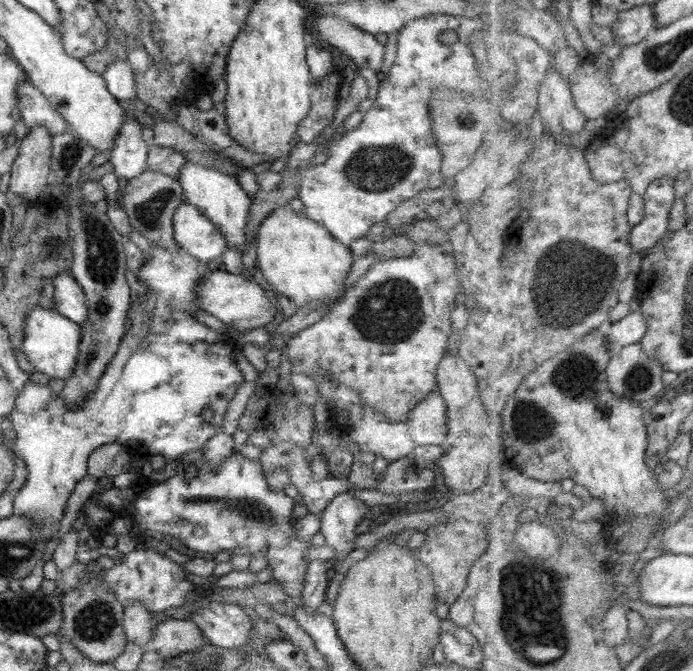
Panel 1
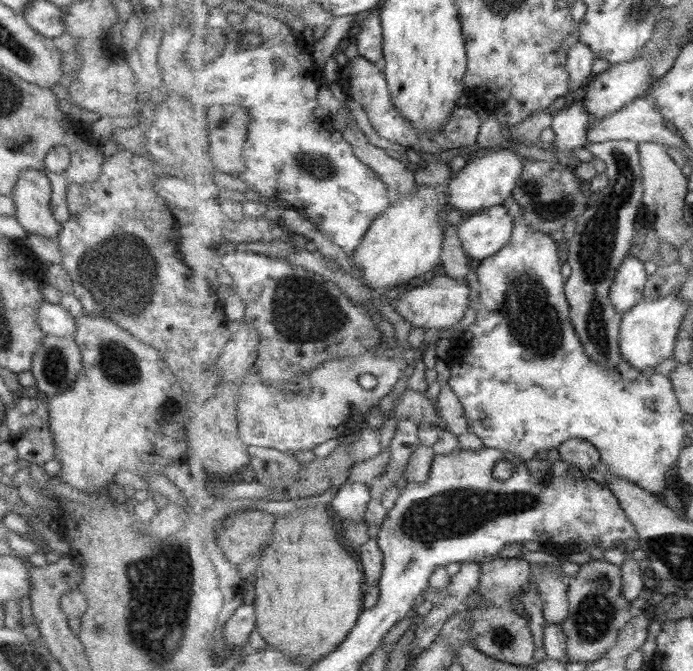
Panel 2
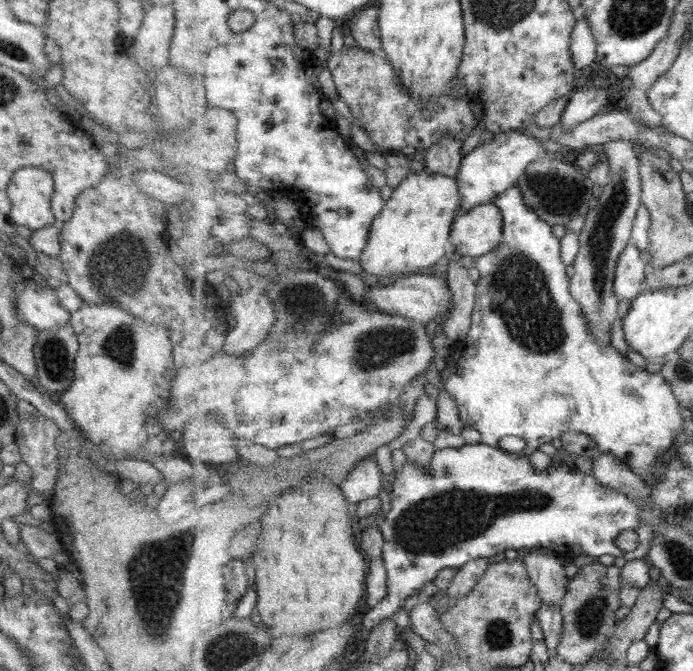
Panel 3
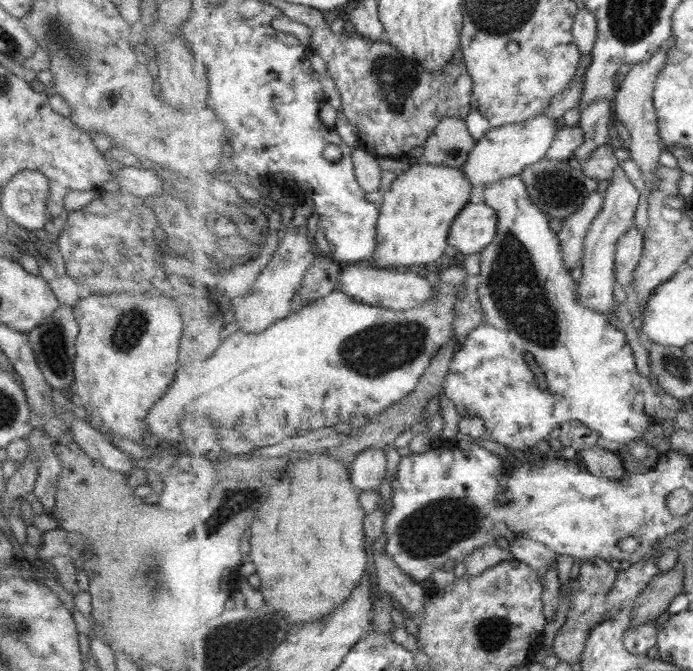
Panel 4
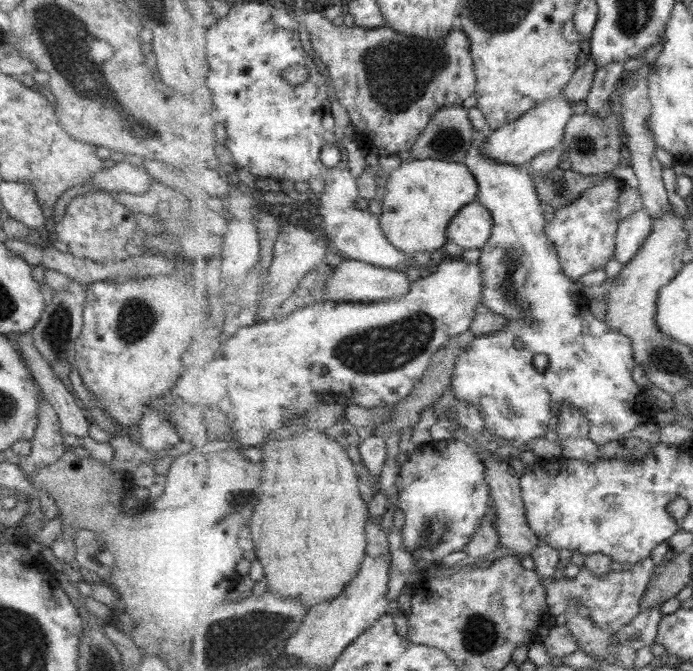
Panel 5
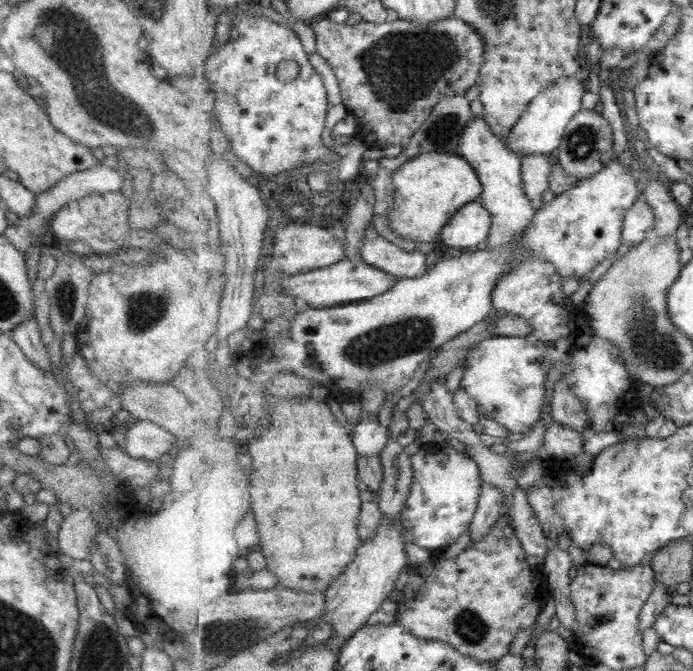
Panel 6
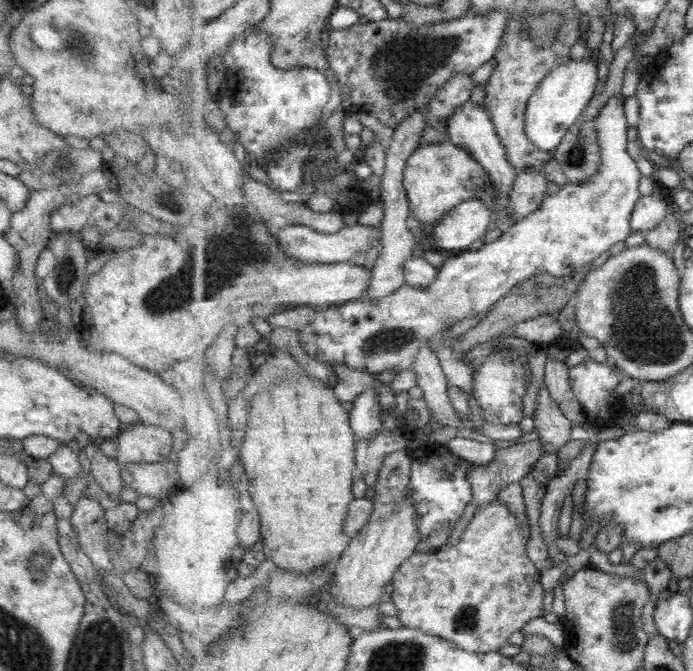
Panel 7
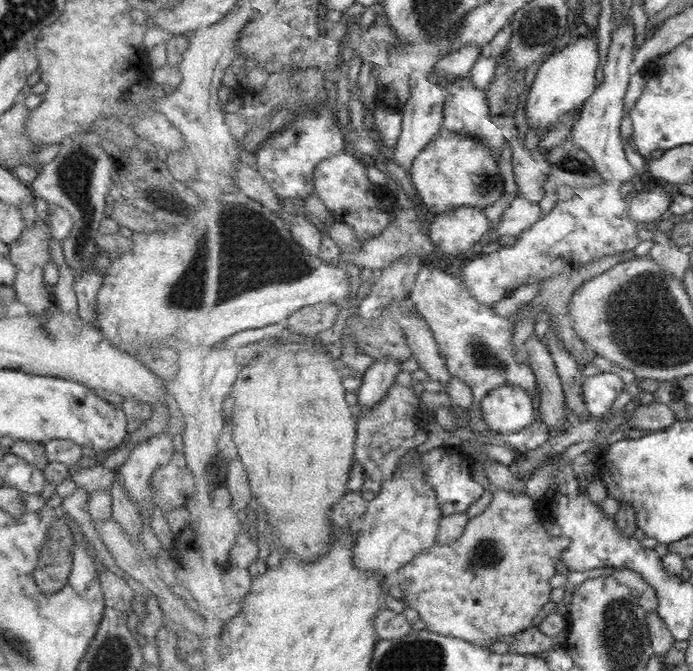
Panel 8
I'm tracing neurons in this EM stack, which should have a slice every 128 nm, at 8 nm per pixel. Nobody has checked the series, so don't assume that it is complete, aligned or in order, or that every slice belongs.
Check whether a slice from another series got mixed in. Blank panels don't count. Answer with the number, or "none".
none

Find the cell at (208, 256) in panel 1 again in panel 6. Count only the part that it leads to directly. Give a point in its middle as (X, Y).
(472, 225)

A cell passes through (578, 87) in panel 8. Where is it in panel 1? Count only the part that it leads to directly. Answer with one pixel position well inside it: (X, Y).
(217, 196)

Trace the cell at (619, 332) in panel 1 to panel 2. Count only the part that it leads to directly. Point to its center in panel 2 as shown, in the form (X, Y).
(53, 320)

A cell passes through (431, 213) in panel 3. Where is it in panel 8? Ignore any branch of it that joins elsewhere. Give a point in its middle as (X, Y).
(456, 170)

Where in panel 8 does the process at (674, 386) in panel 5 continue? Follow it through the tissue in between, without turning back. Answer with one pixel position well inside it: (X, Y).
(639, 317)

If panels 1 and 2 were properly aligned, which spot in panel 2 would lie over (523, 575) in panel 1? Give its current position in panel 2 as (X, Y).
(169, 575)

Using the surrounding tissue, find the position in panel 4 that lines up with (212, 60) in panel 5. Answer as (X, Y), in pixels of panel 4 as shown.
(212, 60)

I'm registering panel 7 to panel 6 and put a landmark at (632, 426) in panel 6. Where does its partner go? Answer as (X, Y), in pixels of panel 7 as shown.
(632, 426)

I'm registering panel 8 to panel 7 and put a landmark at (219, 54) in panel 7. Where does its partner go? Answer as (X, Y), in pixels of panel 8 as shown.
(224, 56)

